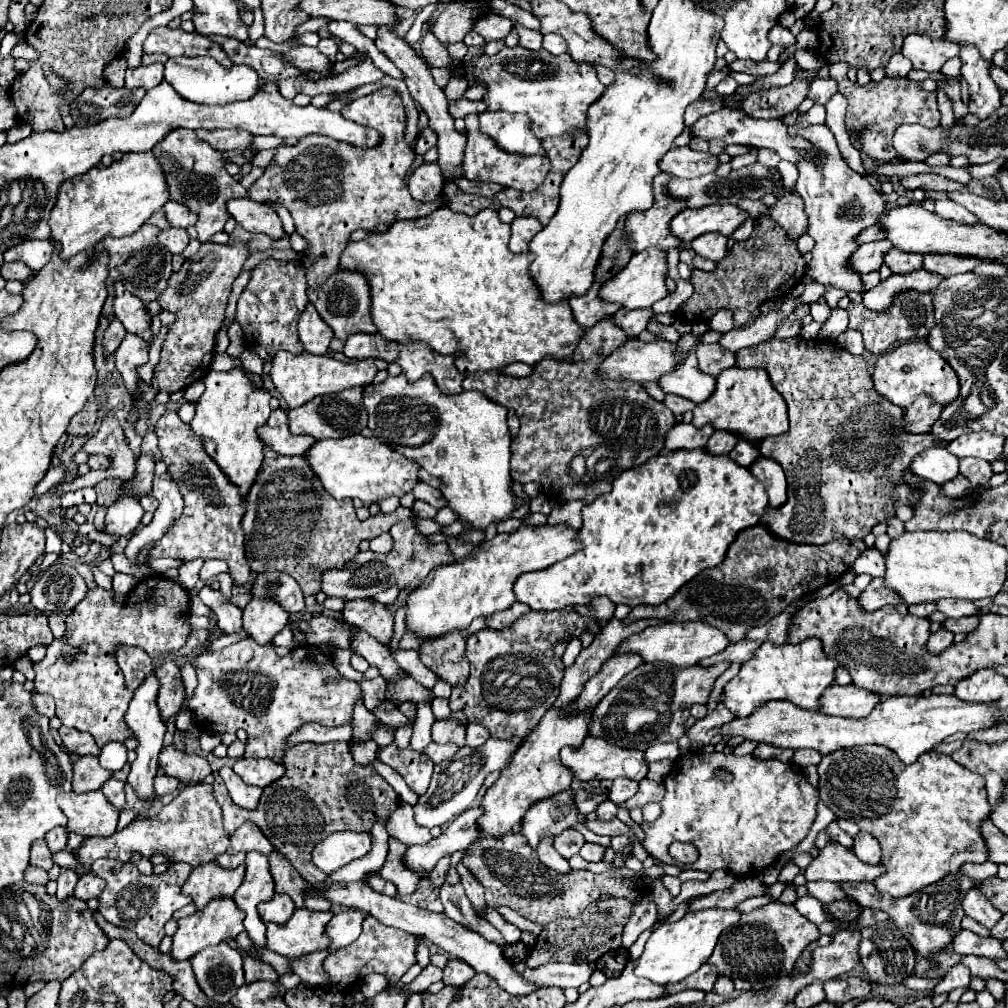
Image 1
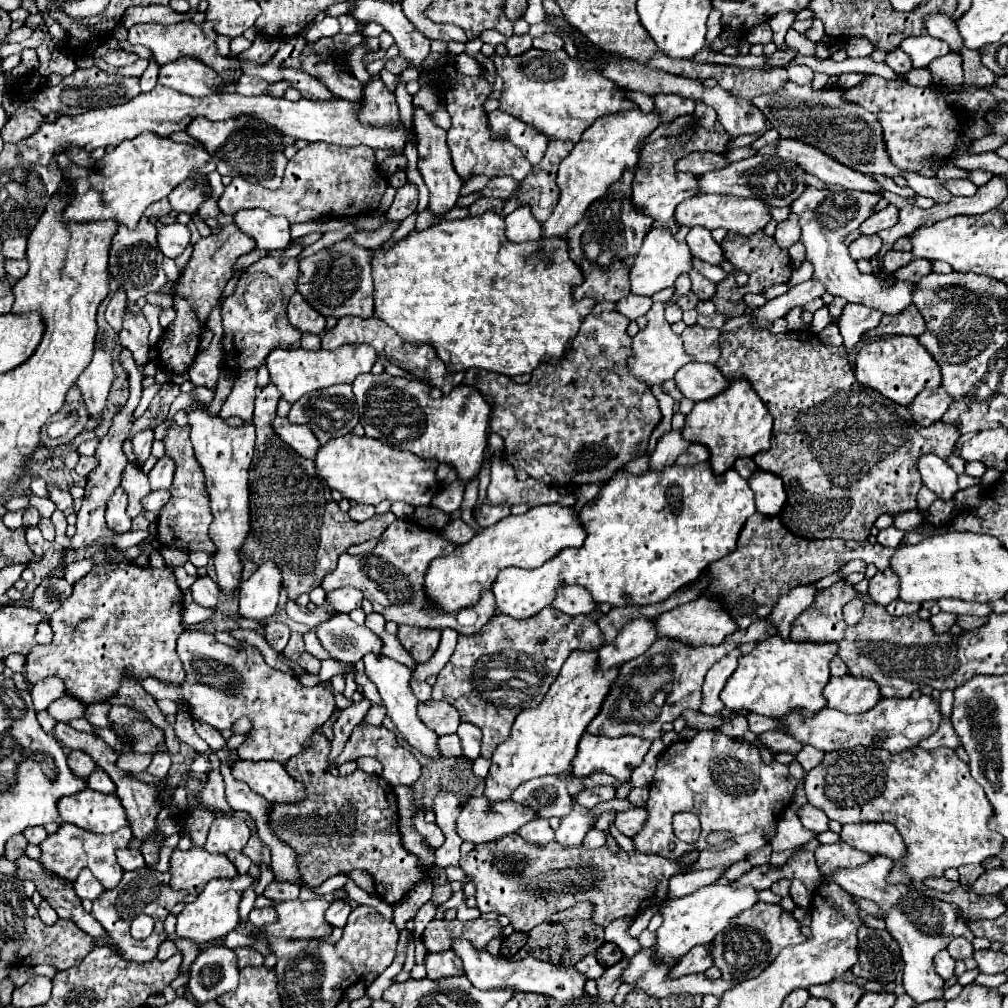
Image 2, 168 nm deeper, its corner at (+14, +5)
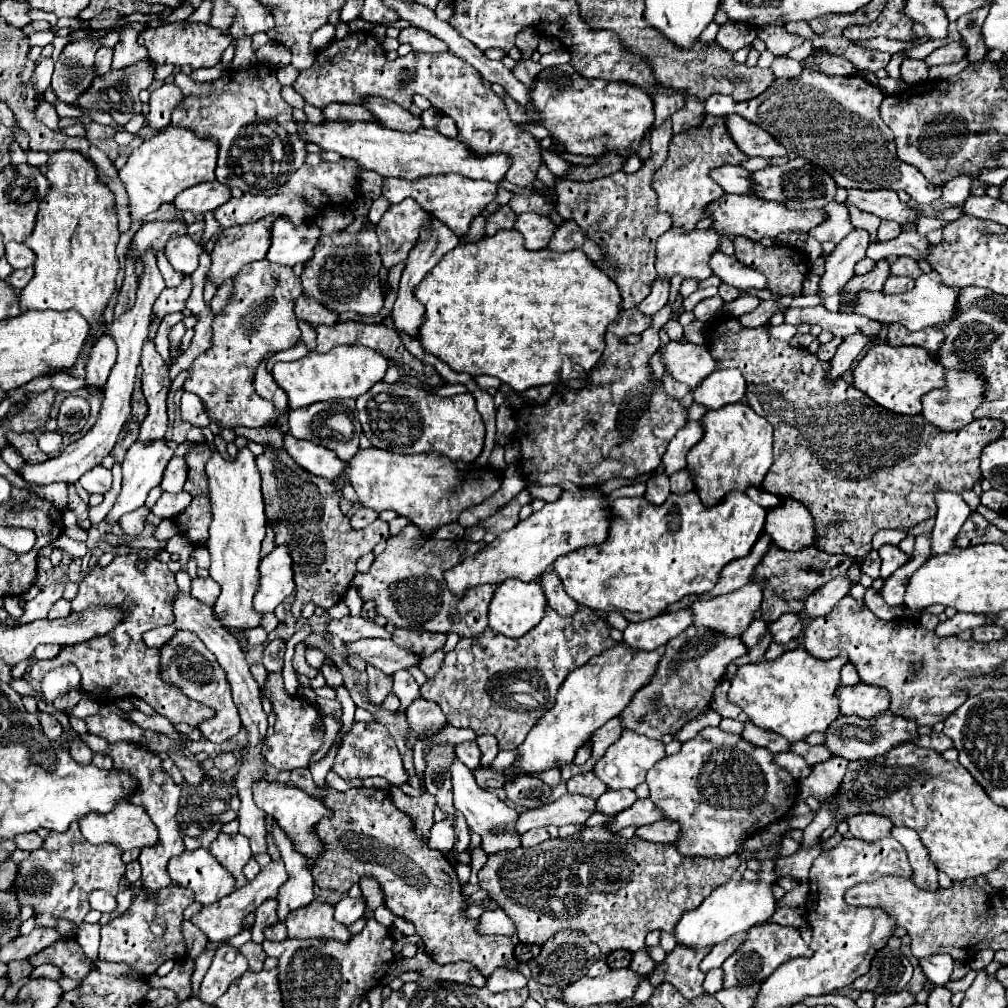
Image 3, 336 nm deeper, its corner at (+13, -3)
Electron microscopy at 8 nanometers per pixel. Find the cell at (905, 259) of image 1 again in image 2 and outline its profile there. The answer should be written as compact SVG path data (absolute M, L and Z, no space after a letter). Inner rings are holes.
M890 250L886 256L884 256L884 270L886 272L896 272L898 268L906 266L908 262L912 262L914 256L912 252L898 252L898 250Z

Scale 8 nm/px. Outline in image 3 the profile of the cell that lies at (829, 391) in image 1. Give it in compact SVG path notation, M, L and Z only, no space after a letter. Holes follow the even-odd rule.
M727 318L727 320L721 320L717 322L715 326L711 324L709 328L709 334L707 334L707 344L709 344L709 352L711 356L715 358L717 362L717 368L737 368L741 370L743 378L747 380L747 394L745 394L745 402L759 414L759 416L765 416L769 420L769 424L773 424L773 456L775 456L775 462L773 466L769 468L765 480L763 480L763 486L765 488L779 488L777 494L781 496L793 496L797 498L799 502L803 502L811 516L813 516L813 522L815 522L815 534L817 534L817 548L823 550L823 552L829 552L829 554L847 554L847 556L853 556L853 558L859 558L863 560L869 552L871 552L871 538L877 530L881 528L895 528L895 530L903 530L907 532L911 526L927 520L927 518L933 518L935 516L935 500L933 500L933 490L935 486L943 486L947 490L955 490L955 492L961 492L963 488L971 488L975 480L981 478L981 470L979 470L979 454L983 450L983 446L987 446L989 442L993 442L995 438L999 438L999 434L1003 432L1003 422L991 422L991 420L973 420L971 424L967 424L965 428L961 430L955 430L955 432L943 432L939 428L935 428L933 424L929 424L925 418L919 416L901 416L901 414L895 414L895 412L889 412L885 410L883 406L875 404L867 394L863 394L861 390L857 390L853 384L849 384L847 380L843 378L837 378L837 380L829 380L827 382L827 372L829 372L829 362L823 362L819 360L815 354L811 354L807 348L793 348L789 346L787 342L777 342L777 340L771 340L767 336L767 330L765 326L761 328L743 328L735 318Z

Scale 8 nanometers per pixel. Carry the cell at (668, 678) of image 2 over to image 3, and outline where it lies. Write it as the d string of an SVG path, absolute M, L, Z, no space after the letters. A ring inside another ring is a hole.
M687 628L683 634L665 644L665 652L657 662L657 670L649 684L639 688L627 708L619 714L621 726L647 738L661 740L665 734L675 734L679 726L709 710L713 690L721 682L721 674L729 662L747 652L741 638L723 638L711 630Z

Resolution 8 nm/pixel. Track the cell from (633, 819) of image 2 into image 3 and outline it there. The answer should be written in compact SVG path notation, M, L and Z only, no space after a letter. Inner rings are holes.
M659 820L659 822L653 822L653 824L639 826L637 832L635 832L635 836L641 838L641 840L649 840L649 842L665 842L665 844L671 844L671 842L675 842L677 832L679 832L677 822Z

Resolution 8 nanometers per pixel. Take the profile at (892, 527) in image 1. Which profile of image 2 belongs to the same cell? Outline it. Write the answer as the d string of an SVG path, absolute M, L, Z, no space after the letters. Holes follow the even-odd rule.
M890 526L890 528L884 528L884 530L880 530L880 532L878 532L878 542L880 542L882 546L896 548L896 546L900 544L902 536L904 536L904 532L902 532L902 530L898 530L896 526Z

